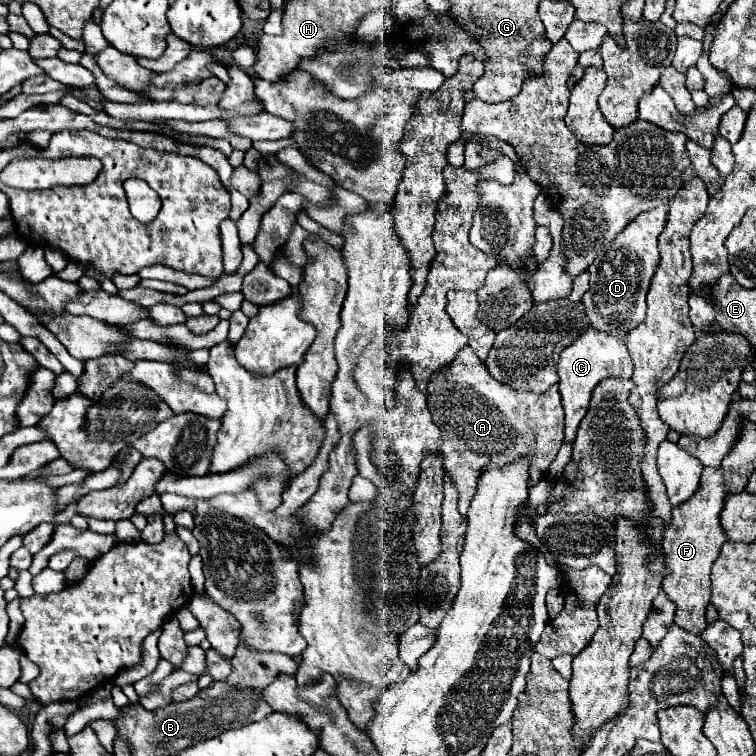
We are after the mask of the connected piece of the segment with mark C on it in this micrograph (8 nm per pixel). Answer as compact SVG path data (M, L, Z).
M585 327L585 331L581 331L581 335L561 353L561 359L557 363L557 373L559 373L559 393L561 393L561 401L565 409L565 439L563 441L571 443L577 435L577 427L581 419L587 413L593 387L597 387L597 383L601 383L603 379L609 379L611 375L629 379L633 373L633 361L623 341L607 333L599 333L593 327Z

